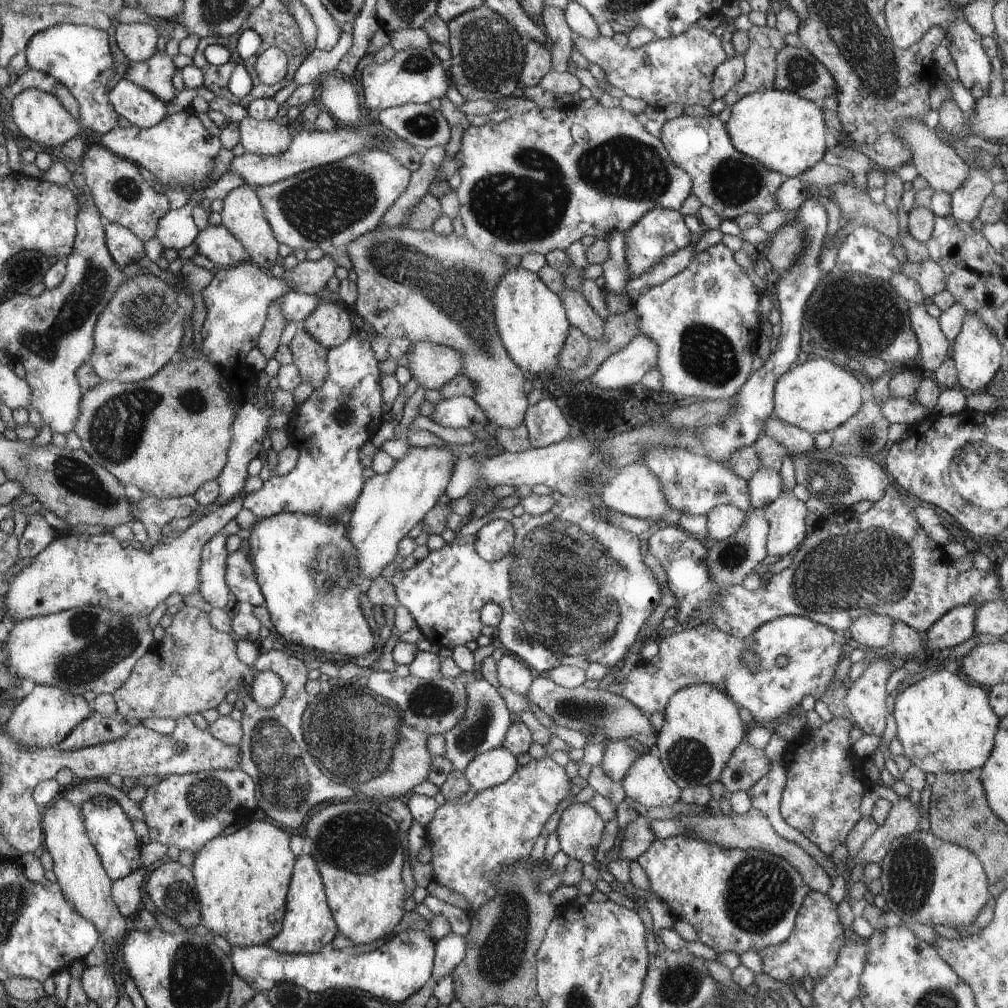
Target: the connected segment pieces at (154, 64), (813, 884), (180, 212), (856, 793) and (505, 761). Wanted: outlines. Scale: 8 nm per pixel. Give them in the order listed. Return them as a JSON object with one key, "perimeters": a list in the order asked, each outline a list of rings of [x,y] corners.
{"perimeters":[[[[166,51],[159,52],[144,62],[130,62],[124,73],[125,79],[130,79],[144,90],[150,91],[166,104],[172,102],[178,95],[172,83],[172,77],[177,67],[171,55]]],[[[706,806],[703,808],[702,815],[692,815],[679,819],[691,828],[688,838],[710,844],[710,846],[718,846],[724,849],[758,849],[769,852],[777,857],[787,860],[800,874],[802,880],[809,886],[812,891],[820,891],[826,893],[831,887],[833,880],[828,873],[820,866],[799,844],[782,838],[770,824],[768,817],[757,808],[752,807],[748,812],[738,816],[715,816],[711,809]]],[[[204,188],[194,191],[182,208],[172,209],[160,220],[154,237],[164,249],[182,250],[196,240],[200,230],[194,222],[193,209],[206,197]]],[[[834,717],[818,729],[811,728],[804,736],[804,740],[796,739],[792,743],[792,750],[785,750],[783,753],[782,760],[787,770],[787,779],[779,802],[782,818],[786,824],[802,833],[828,857],[840,844],[846,842],[850,830],[862,817],[861,796],[868,784],[868,778],[864,774],[860,759],[852,754],[848,738],[853,726],[852,721],[848,719]]],[[[496,747],[478,754],[463,772],[477,792],[506,782],[516,771],[516,755],[504,747]]]]}

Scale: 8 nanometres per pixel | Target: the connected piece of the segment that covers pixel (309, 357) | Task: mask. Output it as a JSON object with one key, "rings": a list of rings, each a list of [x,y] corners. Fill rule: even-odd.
{"rings":[[[301,327],[288,346],[293,352],[293,363],[303,380],[308,381],[314,389],[320,388],[327,380],[328,348]]]}

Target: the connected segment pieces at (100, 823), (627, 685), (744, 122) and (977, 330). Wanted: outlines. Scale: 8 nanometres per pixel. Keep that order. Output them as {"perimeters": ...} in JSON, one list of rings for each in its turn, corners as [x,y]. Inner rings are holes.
{"perimeters":[[[[106,795],[94,797],[94,800],[90,799],[82,805],[82,814],[89,838],[98,850],[107,874],[113,880],[123,879],[124,876],[132,874],[136,868],[141,868],[138,838],[132,830],[132,822],[128,820],[118,801],[110,800]]],[[[784,615],[765,622],[748,639],[733,637],[711,623],[700,624],[691,630],[660,634],[658,654],[651,660],[641,659],[623,682],[613,681],[606,690],[627,698],[650,717],[653,712],[665,708],[680,689],[706,683],[724,691],[738,708],[746,708],[753,716],[753,724],[768,724],[800,710],[802,698],[808,694],[821,698],[845,657],[842,646],[848,639],[848,635],[796,615]],[[746,649],[759,658],[761,666],[756,673],[743,662]],[[778,656],[786,656],[786,666],[776,664]]],[[[774,88],[755,91],[743,96],[732,105],[731,116],[725,122],[732,144],[738,152],[759,162],[764,168],[776,171],[788,177],[797,177],[822,160],[826,149],[826,124],[824,114],[816,103],[802,98],[800,95],[779,91]]],[[[966,313],[960,332],[952,343],[952,360],[957,370],[958,387],[969,394],[979,393],[995,377],[1001,367],[1004,350],[996,333],[981,320],[978,313]]]]}

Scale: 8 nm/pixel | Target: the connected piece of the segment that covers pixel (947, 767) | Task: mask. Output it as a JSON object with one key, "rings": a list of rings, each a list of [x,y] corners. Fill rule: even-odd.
{"rings":[[[951,668],[917,681],[895,696],[894,712],[897,724],[897,736],[901,740],[904,756],[911,765],[935,776],[940,771],[949,773],[970,773],[982,768],[992,752],[995,734],[1001,718],[996,716],[989,703],[988,693],[984,687],[972,684],[960,672]]]}

